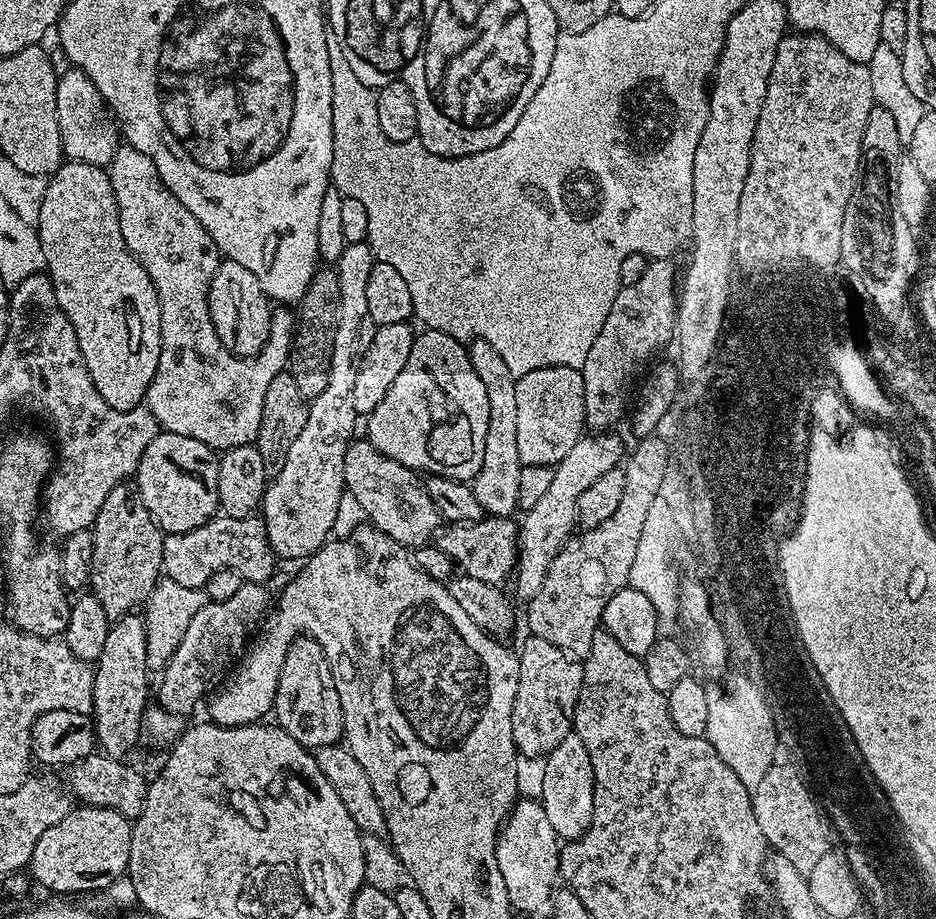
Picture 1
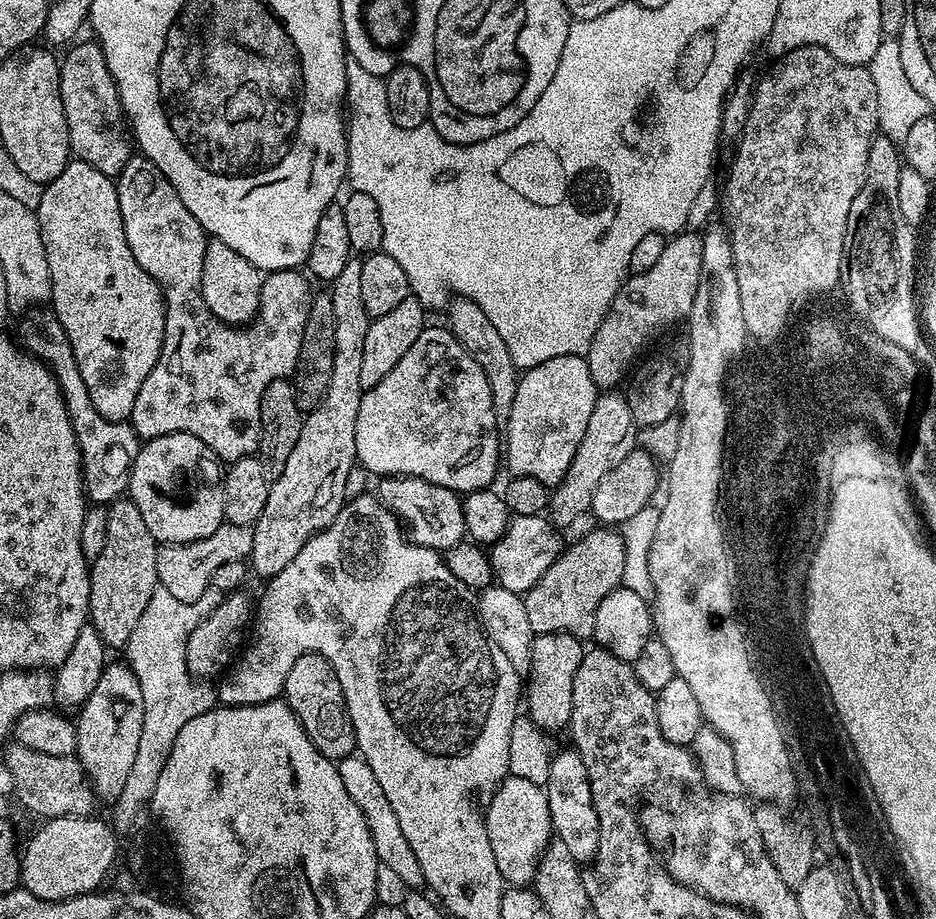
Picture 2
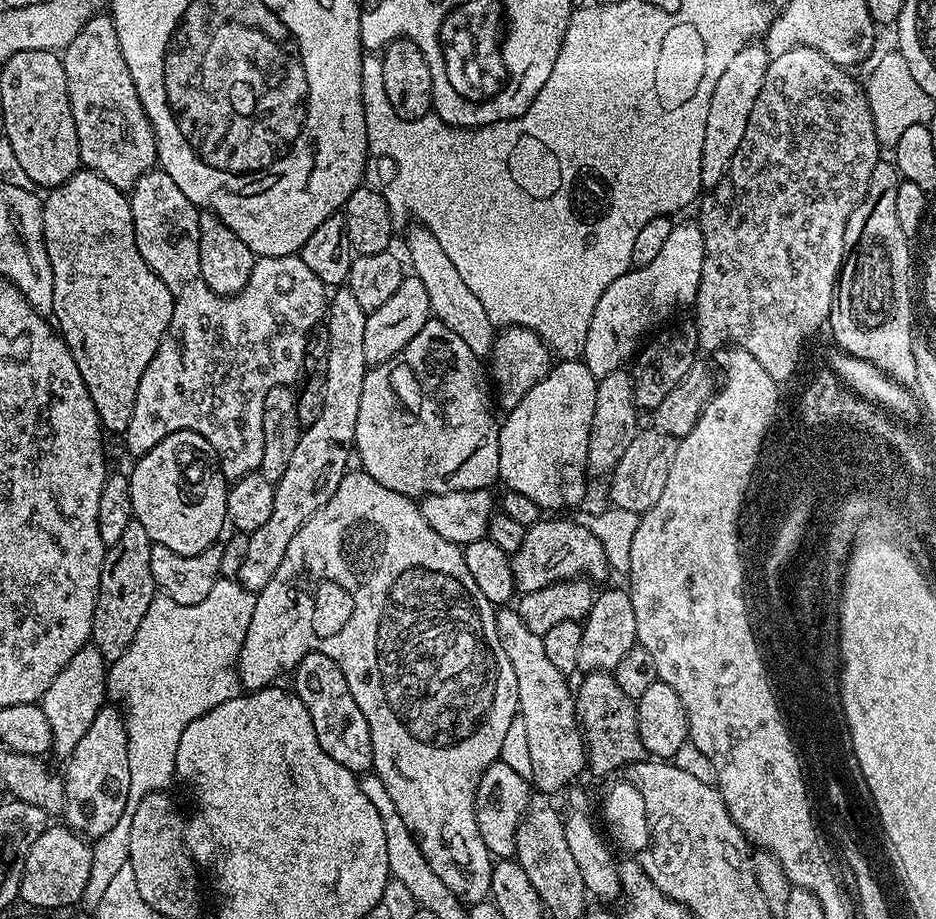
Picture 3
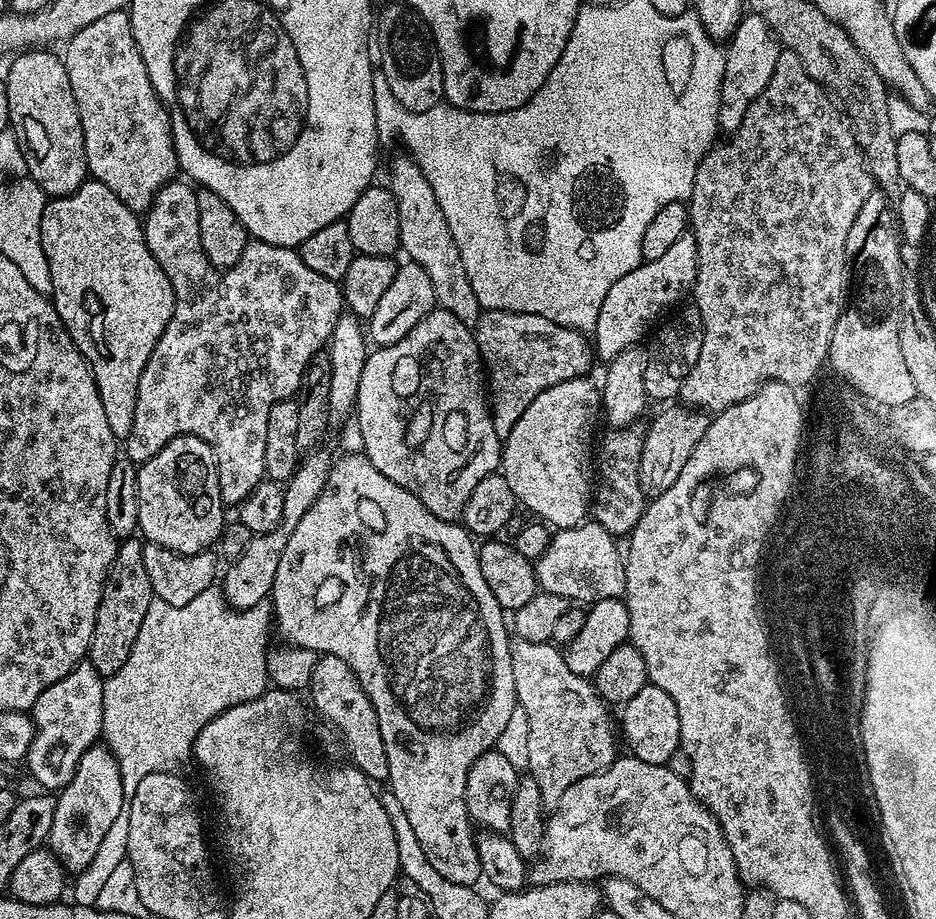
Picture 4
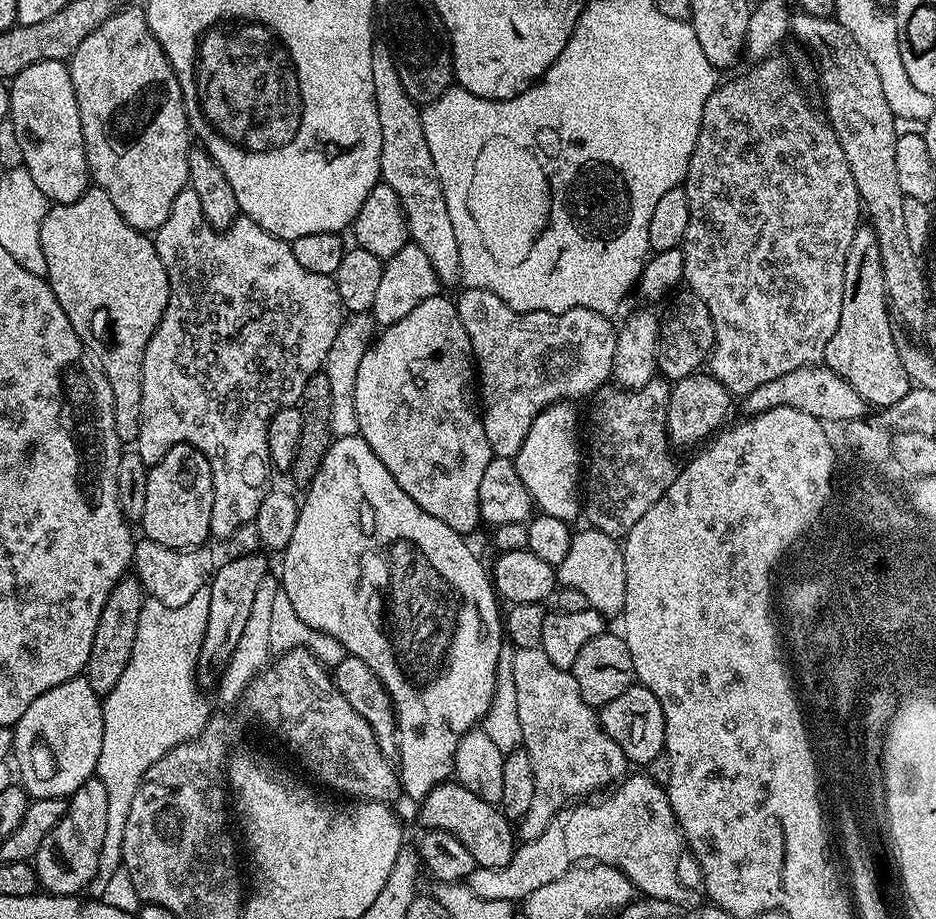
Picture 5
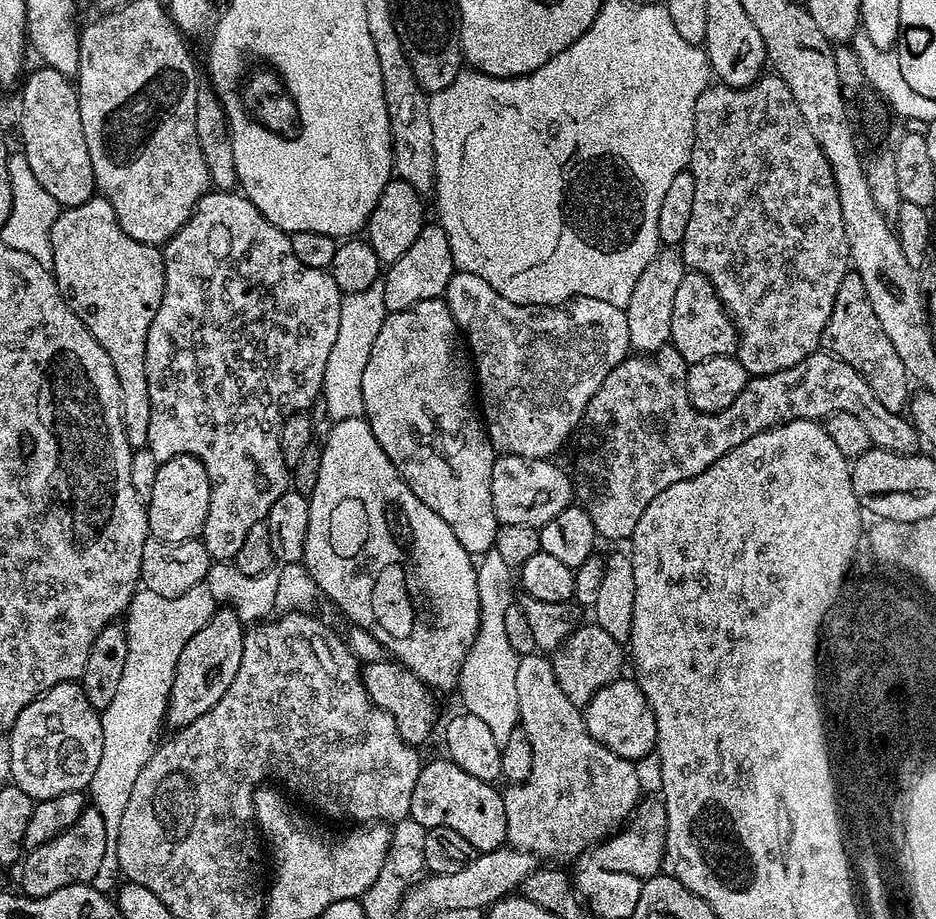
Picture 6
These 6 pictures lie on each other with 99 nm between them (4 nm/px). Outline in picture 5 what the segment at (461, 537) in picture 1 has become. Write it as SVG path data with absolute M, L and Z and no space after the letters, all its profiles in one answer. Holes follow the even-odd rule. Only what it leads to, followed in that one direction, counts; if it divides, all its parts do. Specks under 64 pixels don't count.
M591 526L585 529L585 532L577 531L573 535L570 554L566 554L556 568L557 581L564 588L578 590L589 602L590 608L598 610L604 617L619 617L626 602L626 562L621 541Z

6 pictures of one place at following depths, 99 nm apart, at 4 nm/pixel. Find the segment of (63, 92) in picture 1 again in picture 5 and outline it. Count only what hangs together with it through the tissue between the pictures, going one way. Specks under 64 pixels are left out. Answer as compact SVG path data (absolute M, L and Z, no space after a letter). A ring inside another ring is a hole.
M121 7L94 34L86 34L82 46L70 61L74 94L78 98L78 118L82 118L82 138L86 146L88 171L95 187L110 197L118 214L140 232L155 233L166 222L174 198L188 183L188 112L184 109L185 85L176 77L162 46L154 38L143 7Z

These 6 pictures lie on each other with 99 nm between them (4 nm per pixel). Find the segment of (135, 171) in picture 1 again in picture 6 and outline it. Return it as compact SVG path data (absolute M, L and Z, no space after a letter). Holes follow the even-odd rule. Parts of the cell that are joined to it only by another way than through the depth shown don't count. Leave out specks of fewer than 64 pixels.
M209 190L205 192L203 198L197 202L190 219L182 226L182 230L178 230L178 234L174 234L169 238L167 244L163 245L162 251L164 253L164 293L162 294L162 306L158 306L158 310L154 314L154 322L150 322L150 330L146 334L146 386L150 386L150 434L148 435L147 448L150 450L150 454L154 454L154 458L161 462L175 456L193 456L194 458L198 458L198 462L202 462L202 466L206 466L206 474L210 478L210 510L206 514L206 526L204 527L202 539L213 561L232 562L235 561L238 549L242 546L243 540L246 539L246 533L255 524L264 522L268 516L270 506L274 506L274 502L278 502L278 498L282 498L282 494L289 491L290 466L282 458L280 431L287 416L293 416L296 412L311 409L312 405L317 403L318 397L321 395L320 387L326 374L326 362L330 359L330 350L334 347L334 342L338 335L338 317L342 314L344 296L341 293L338 282L334 282L331 271L323 268L302 266L302 262L298 262L298 257L294 255L294 249L290 247L289 233L284 232L278 226L274 226L274 222L267 220L258 210L258 206L254 206L254 202L250 202L243 194L236 190L230 192Z

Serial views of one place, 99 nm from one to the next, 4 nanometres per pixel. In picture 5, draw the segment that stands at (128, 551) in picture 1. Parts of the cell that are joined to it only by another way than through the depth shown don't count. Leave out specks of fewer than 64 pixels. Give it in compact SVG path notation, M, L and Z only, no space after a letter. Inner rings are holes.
M126 574L114 590L110 590L106 606L102 606L102 618L98 618L98 630L94 630L94 646L90 646L86 669L90 686L94 686L101 698L118 686L118 678L122 678L122 670L126 670L126 662L130 662L130 650L134 650L134 638L138 634L138 614L142 614L145 599L146 593L139 580L135 575Z

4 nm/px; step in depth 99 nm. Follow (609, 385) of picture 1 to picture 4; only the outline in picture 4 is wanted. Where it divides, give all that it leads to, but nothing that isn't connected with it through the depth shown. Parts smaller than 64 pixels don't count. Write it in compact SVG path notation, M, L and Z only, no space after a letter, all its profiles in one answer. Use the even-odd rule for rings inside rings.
M685 234L682 238L678 238L678 242L674 242L674 246L670 246L660 257L637 263L634 270L612 281L606 299L602 301L602 310L598 310L598 322L594 329L595 359L607 362L618 358L622 350L639 345L640 339L644 335L645 337L649 335L653 325L669 309L679 305L681 303L679 300L683 296L687 297L691 293L692 284L696 281L697 262L698 246L690 234ZM671 304L676 305L671 306ZM648 327L650 327L649 332Z

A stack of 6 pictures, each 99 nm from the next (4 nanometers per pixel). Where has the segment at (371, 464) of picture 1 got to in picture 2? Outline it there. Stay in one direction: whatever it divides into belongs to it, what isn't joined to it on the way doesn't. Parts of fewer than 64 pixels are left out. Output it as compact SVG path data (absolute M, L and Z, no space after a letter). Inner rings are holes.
M385 476L379 481L378 499L395 514L406 529L407 539L418 546L443 550L465 539L464 506L461 497L446 486L434 486L413 476Z

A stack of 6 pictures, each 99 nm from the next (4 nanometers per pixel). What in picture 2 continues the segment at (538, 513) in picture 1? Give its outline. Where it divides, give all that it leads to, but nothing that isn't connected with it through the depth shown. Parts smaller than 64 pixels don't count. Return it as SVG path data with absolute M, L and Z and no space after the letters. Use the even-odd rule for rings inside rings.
M604 390L599 393L594 402L594 414L590 414L590 423L586 426L586 434L582 442L578 442L578 450L574 454L574 462L570 462L570 470L562 478L560 484L555 485L550 492L552 500L553 525L572 524L583 512L587 513L592 507L594 490L637 447L636 433L638 429L634 418L630 414L627 395L620 390Z

